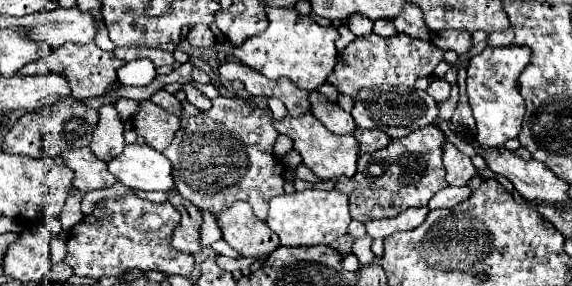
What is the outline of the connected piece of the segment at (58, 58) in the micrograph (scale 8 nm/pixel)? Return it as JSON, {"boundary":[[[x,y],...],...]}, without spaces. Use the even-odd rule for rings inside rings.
{"boundary":[[[66,43],[58,49],[52,49],[50,55],[38,59],[38,61],[32,61],[28,65],[24,65],[18,75],[46,75],[46,73],[60,73],[68,79],[70,83],[70,89],[72,89],[72,95],[76,99],[88,99],[88,97],[100,97],[104,95],[106,87],[110,83],[114,83],[116,79],[116,71],[122,67],[124,63],[114,57],[112,51],[102,51],[98,49],[96,45],[74,45],[74,43]]]}

